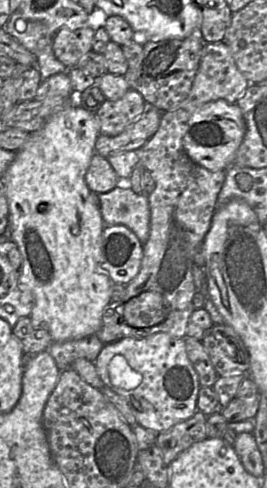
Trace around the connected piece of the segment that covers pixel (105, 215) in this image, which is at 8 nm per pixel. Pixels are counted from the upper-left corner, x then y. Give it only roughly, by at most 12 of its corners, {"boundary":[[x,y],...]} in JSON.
{"boundary":[[128,180],[97,194],[105,225],[128,227],[144,245],[150,233],[148,197]]}

